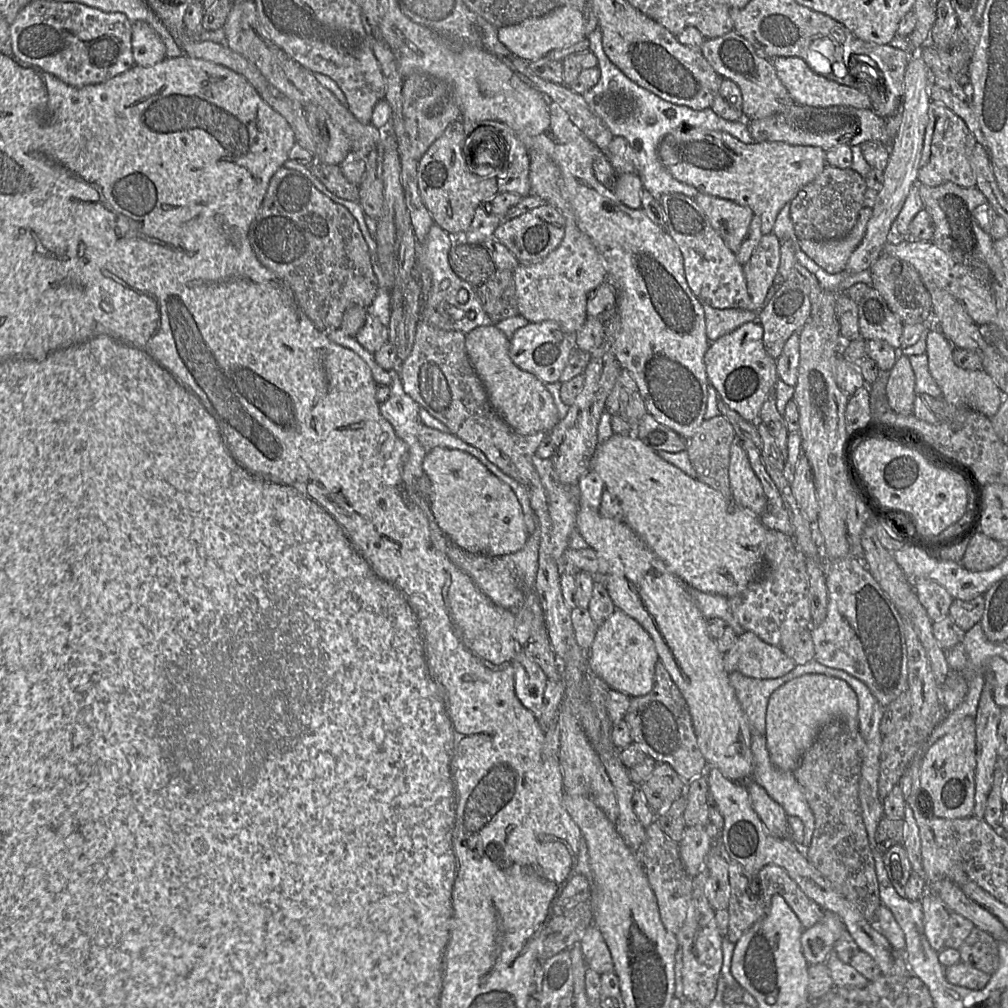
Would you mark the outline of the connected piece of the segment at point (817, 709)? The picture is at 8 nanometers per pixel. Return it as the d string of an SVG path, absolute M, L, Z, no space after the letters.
M813 673L791 679L771 694L767 705L764 737L772 763L793 772L824 725L835 720L857 722L857 715L857 694L846 681Z

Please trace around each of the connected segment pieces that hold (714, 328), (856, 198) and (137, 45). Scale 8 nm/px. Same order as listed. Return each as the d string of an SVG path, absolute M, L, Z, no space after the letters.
M703 304L706 322L706 335L710 342L731 333L742 324L757 320L756 311L738 308L717 309Z
M826 165L822 172L806 184L789 202L790 216L799 239L825 241L847 236L853 229L860 210L864 207L867 190L865 177L853 169Z
M144 21L132 23L132 52L135 64L141 67L156 65L166 58L160 36Z

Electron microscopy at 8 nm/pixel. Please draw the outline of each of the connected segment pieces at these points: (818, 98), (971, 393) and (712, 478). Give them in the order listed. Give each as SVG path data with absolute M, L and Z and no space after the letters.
M776 57L771 59L776 74L789 92L795 104L811 107L851 106L858 109L872 109L868 97L859 90L816 73L800 57Z
M932 328L926 339L929 372L941 390L941 396L951 404L968 405L973 410L993 417L1000 408L1004 394L983 369L969 370L959 367L953 360L954 346L938 328Z
M722 415L703 421L695 435L689 440L686 451L696 470L697 479L711 488L719 491L726 498L732 498L729 482L730 449L736 442L733 426Z

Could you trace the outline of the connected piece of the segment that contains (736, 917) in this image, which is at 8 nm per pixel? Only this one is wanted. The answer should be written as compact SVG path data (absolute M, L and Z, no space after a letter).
M729 861L729 885L728 929L724 938L732 943L736 943L747 930L766 915L775 894L785 899L797 915L804 930L818 923L824 914L822 908L800 889L787 872L774 864L766 865L756 875L752 875L746 872L740 864Z

